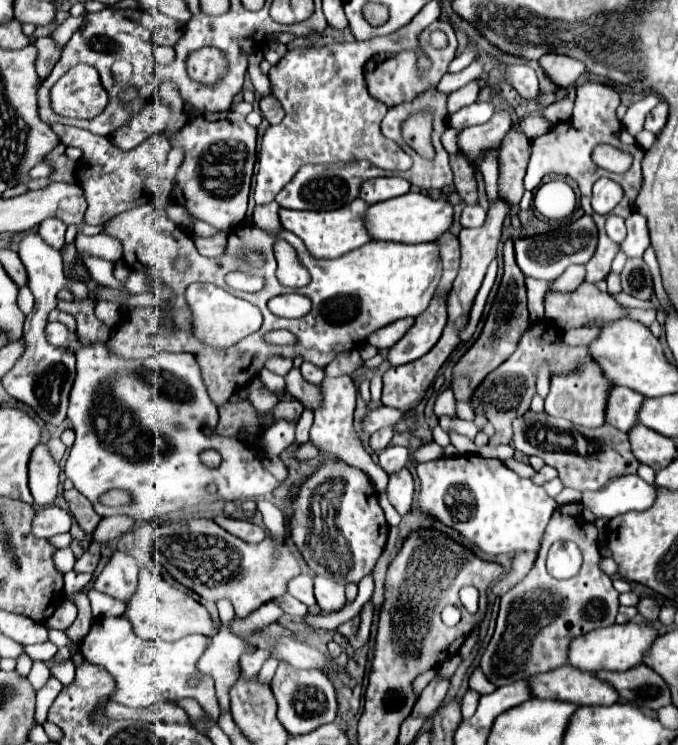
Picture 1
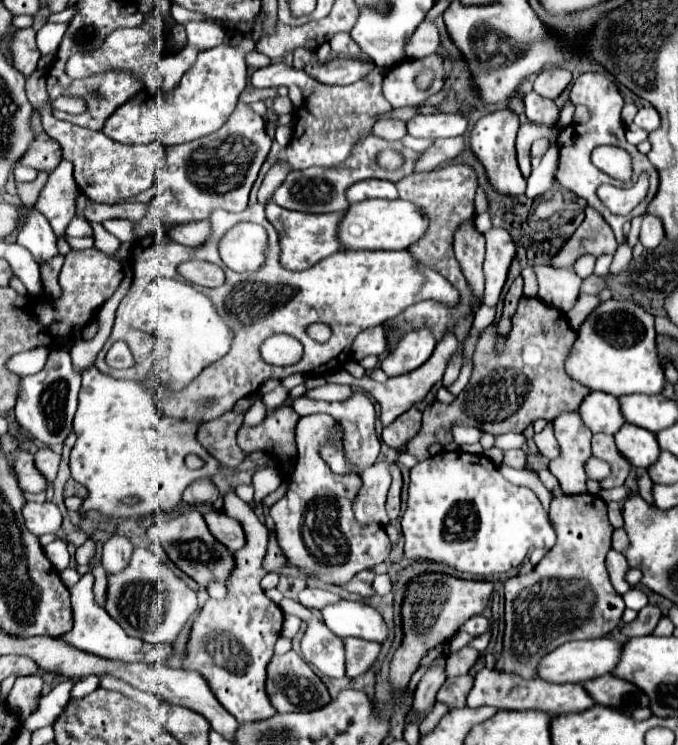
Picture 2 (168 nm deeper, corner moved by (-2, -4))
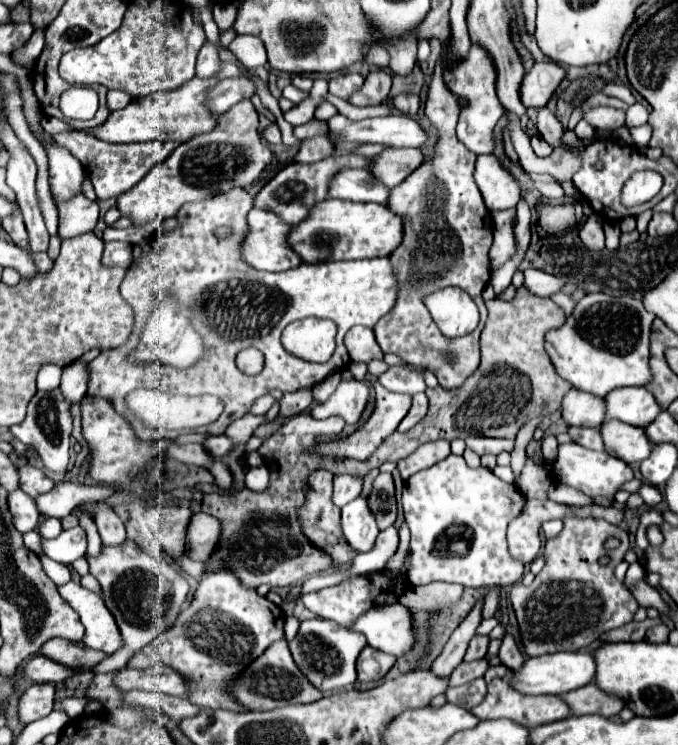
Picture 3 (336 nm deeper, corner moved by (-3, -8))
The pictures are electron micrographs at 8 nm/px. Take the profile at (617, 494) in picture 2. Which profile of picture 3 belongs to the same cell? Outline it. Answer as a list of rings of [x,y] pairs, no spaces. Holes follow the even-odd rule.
[[[644,484],[644,486],[638,490],[638,494],[644,498],[644,502],[646,502],[648,508],[654,508],[654,506],[658,506],[658,504],[662,502],[660,490],[658,490],[656,486],[652,486],[652,484]]]

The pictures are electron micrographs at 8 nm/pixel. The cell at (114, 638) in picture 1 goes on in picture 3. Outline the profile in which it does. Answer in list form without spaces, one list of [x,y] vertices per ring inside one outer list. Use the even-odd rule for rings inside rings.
[[[74,580],[58,586],[58,592],[78,612],[86,628],[86,634],[84,634],[86,646],[100,650],[104,654],[114,654],[122,646],[120,630],[110,610],[104,606],[104,600],[98,594],[86,590]]]

